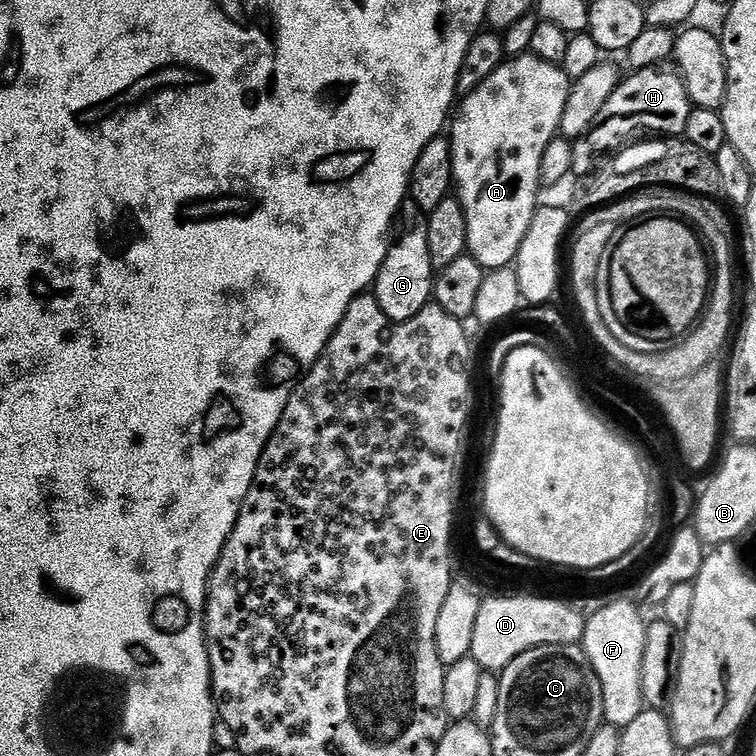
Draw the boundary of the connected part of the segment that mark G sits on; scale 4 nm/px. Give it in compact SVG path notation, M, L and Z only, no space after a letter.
M405 199L398 213L400 237L388 245L388 253L374 281L378 306L390 319L409 320L426 307L434 296L434 269L430 262L430 238L426 213L411 199Z

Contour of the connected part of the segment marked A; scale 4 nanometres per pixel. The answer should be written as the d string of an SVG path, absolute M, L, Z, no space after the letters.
M531 54L514 56L505 59L498 70L486 78L486 82L467 93L455 109L450 124L454 196L466 214L467 255L473 256L485 270L509 267L515 261L519 247L530 230L531 220L538 207L536 190L541 189L540 167L543 155L548 145L558 136L569 87L569 78L561 65L547 64Z

